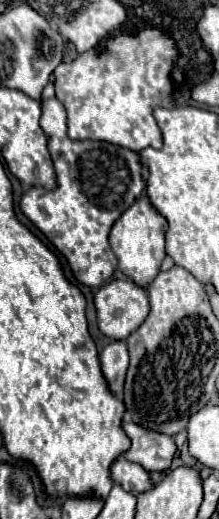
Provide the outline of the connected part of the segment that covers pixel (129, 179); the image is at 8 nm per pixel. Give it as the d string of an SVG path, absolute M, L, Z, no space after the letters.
M56 97L40 99L40 105L40 127L46 133L48 149L52 151L56 187L30 187L20 199L20 209L66 257L78 283L86 287L100 287L116 269L116 257L108 245L108 233L116 219L144 191L146 169L140 165L138 153L130 149L104 141L70 139L66 109Z

